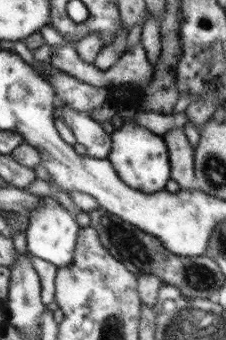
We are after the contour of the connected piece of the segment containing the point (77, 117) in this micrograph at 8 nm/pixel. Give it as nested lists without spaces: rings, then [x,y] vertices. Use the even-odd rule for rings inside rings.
[[[57,96],[55,107],[62,107],[62,118],[75,135],[76,141],[86,147],[87,156],[104,159],[111,150],[111,134],[107,133],[100,123],[93,120],[88,113],[68,107]]]

